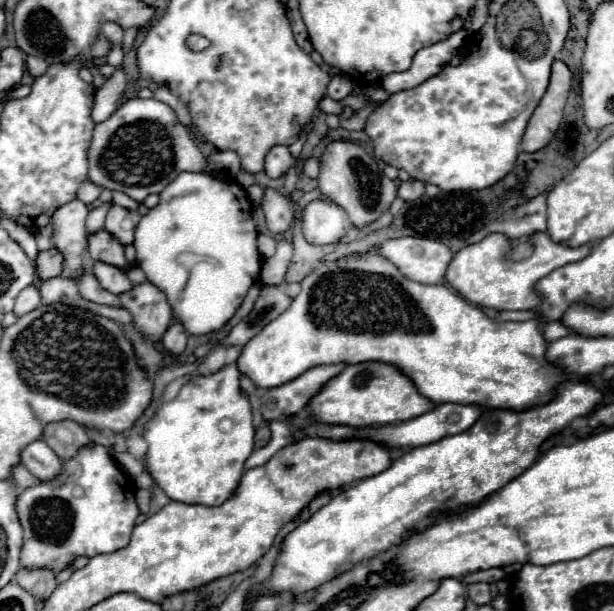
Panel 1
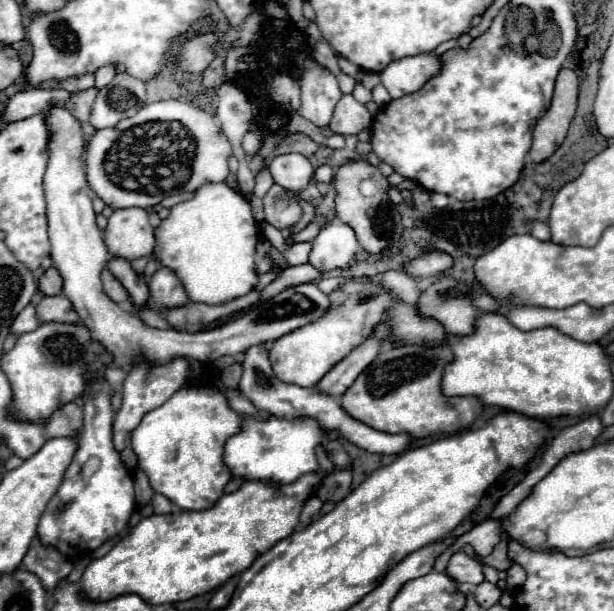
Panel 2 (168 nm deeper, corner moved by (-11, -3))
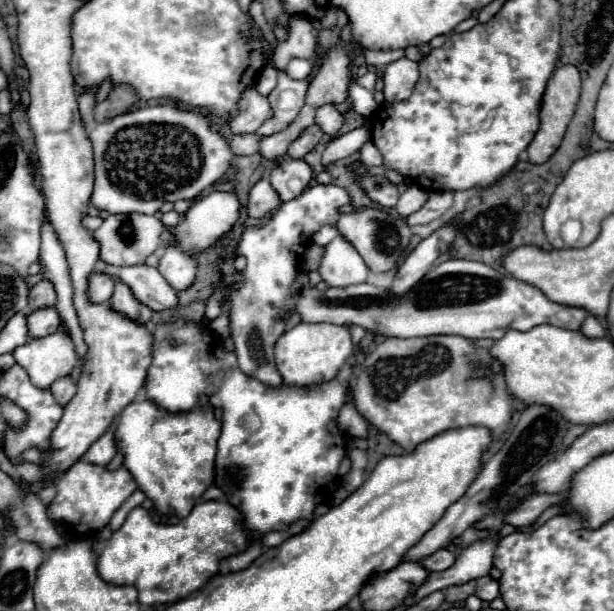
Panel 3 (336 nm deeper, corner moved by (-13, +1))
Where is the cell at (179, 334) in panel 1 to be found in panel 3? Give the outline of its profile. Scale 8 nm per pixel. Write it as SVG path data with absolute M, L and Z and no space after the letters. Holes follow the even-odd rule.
M105 265L101 273L113 277L115 281L125 283L133 291L133 297L153 311L165 311L177 305L177 293L169 287L169 283L155 267Z

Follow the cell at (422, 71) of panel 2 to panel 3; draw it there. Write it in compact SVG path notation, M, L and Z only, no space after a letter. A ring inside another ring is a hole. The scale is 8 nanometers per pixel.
M401 57L393 63L389 63L383 71L383 83L385 83L383 105L389 107L389 103L399 103L399 101L409 99L417 79L419 79L419 67L415 61Z

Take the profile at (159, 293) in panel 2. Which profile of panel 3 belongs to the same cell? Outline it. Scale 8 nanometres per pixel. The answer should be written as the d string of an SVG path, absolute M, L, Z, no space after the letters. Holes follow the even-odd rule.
M177 241L169 243L165 249L165 255L159 259L159 273L167 279L167 283L175 291L187 289L197 273L197 259L193 255L187 255Z

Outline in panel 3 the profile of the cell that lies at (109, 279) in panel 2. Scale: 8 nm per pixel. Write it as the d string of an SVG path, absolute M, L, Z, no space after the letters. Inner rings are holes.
M93 273L89 277L89 287L87 287L87 295L91 303L107 303L113 295L113 279L109 275L101 275L101 273Z

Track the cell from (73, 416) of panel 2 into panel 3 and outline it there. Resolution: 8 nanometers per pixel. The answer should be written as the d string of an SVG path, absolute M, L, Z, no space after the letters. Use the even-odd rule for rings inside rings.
M65 375L65 377L57 379L57 381L53 381L53 385L49 389L55 395L57 403L61 403L61 405L67 405L71 401L71 397L75 395L75 391L77 391L71 375Z

